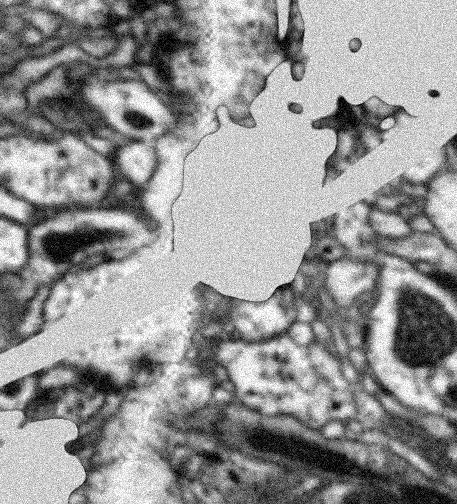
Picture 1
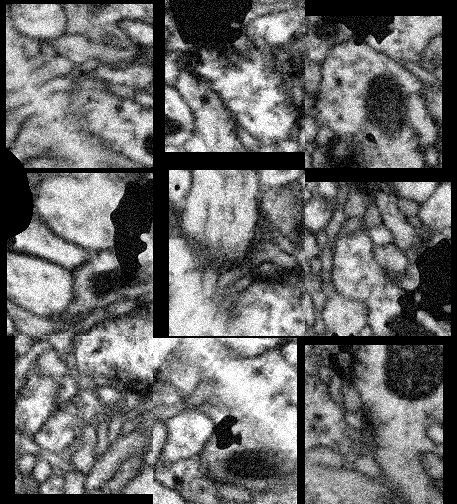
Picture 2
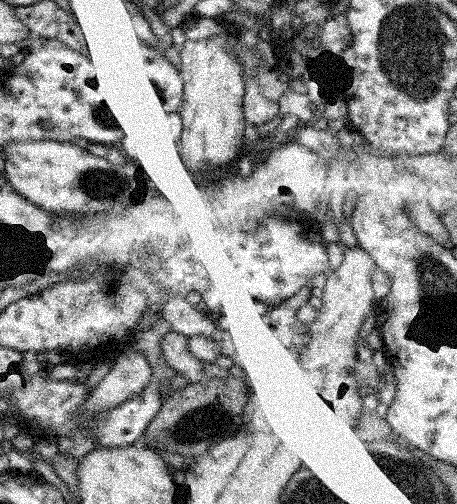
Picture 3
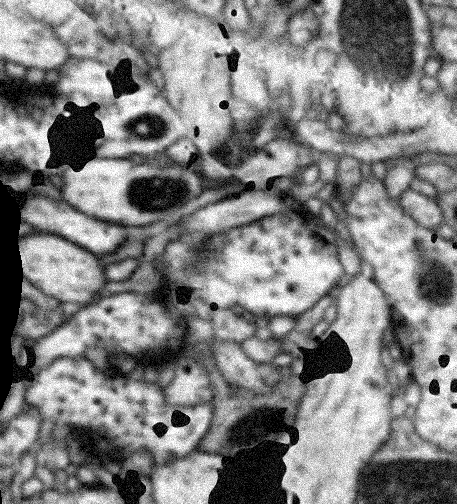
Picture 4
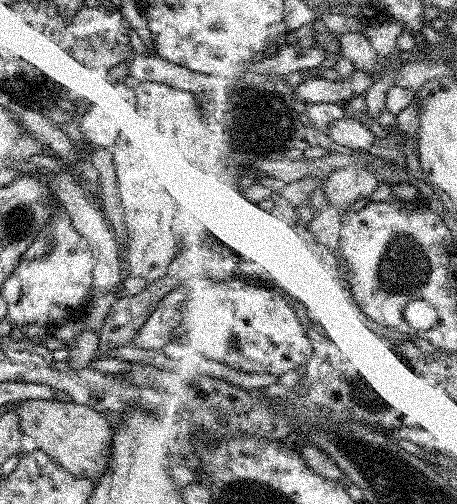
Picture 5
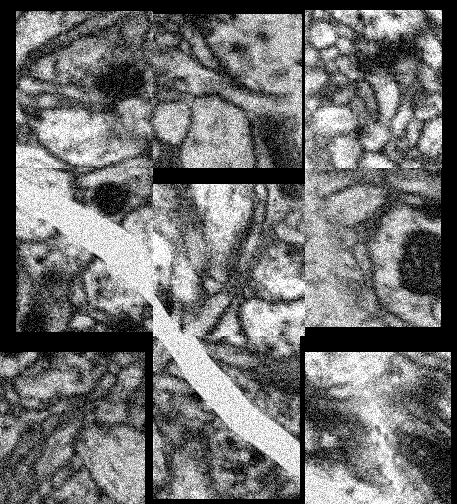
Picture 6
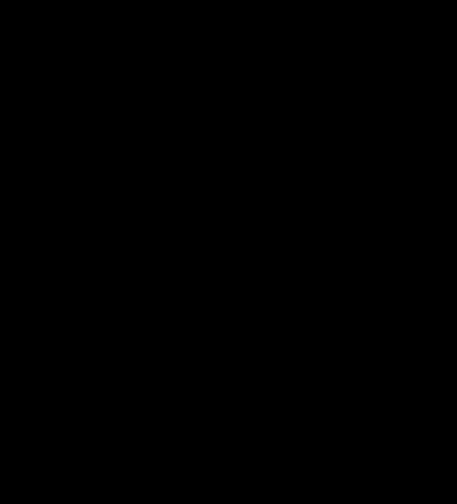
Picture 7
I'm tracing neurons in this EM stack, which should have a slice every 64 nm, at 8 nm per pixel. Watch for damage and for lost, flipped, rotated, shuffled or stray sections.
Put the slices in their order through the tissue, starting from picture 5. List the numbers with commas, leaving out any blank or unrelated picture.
5, 6, 1, 2, 3, 4

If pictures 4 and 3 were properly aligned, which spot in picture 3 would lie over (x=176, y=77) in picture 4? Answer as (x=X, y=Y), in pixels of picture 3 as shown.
(x=198, y=72)

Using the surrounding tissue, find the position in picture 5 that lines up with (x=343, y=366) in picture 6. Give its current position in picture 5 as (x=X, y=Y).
(x=277, y=353)

